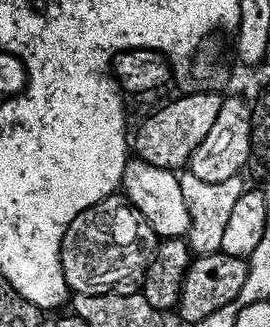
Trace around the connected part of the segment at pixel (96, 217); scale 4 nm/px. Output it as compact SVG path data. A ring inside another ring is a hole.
M122 193L110 194L103 202L85 208L69 224L59 249L65 284L75 294L110 294L113 288L138 287L156 245L149 220Z

